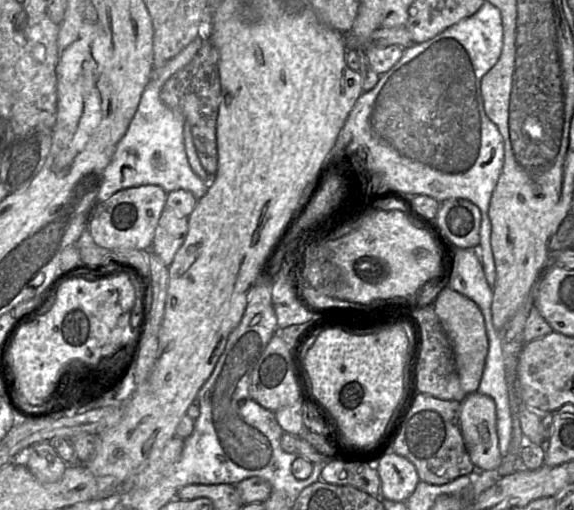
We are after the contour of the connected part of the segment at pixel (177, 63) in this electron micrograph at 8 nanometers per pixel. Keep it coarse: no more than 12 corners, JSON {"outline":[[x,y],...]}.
{"outline":[[196,37],[154,69],[96,202],[157,185],[197,199],[212,176],[190,125],[160,99]]}

